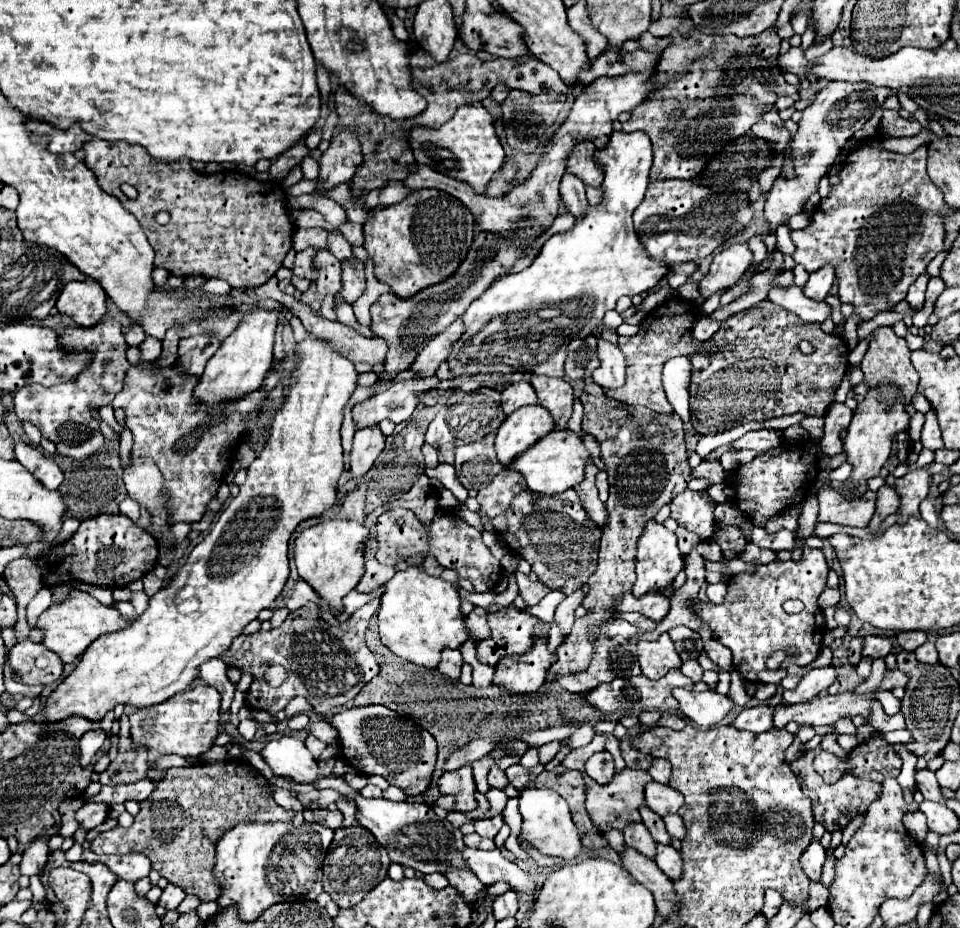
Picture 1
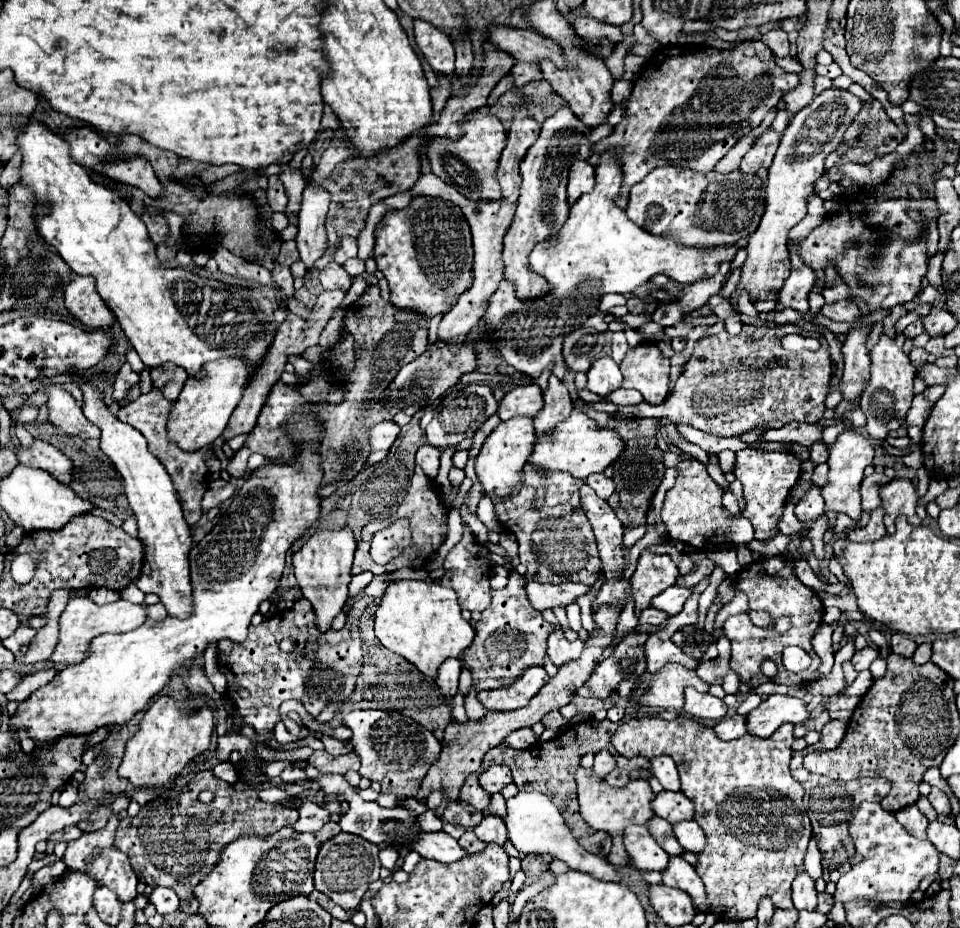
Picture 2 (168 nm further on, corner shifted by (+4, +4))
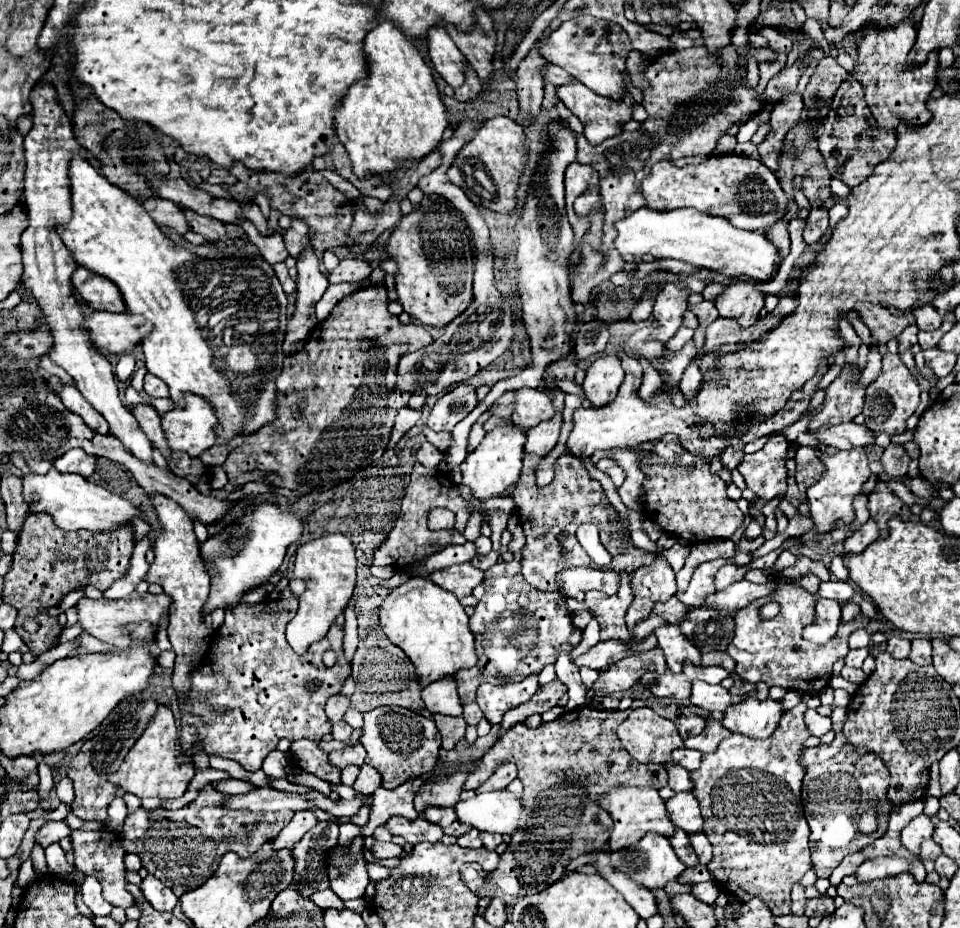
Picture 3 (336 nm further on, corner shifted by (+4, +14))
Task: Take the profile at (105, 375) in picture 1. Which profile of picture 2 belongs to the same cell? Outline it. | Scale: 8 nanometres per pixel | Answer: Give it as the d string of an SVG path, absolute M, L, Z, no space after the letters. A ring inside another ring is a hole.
M42 384L48 388L48 408L50 422L58 426L68 436L80 438L100 438L100 428L96 428L86 416L78 402L60 384Z

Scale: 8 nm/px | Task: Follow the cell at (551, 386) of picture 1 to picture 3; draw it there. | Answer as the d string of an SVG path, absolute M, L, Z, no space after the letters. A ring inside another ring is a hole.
M556 390L554 398L552 398L552 404L554 404L554 410L556 410L554 418L550 418L546 422L540 422L540 424L532 426L530 430L526 430L526 444L524 444L526 452L546 456L556 446L558 436L560 436L560 428L562 428L564 396L566 396L566 392Z

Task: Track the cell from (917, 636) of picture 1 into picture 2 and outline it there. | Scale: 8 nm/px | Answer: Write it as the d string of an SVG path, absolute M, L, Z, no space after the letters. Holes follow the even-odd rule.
M894 634L892 640L890 640L890 650L896 652L898 656L908 656L908 658L910 658L910 656L914 654L916 646L918 646L918 644L916 644L912 638L904 636L904 634Z

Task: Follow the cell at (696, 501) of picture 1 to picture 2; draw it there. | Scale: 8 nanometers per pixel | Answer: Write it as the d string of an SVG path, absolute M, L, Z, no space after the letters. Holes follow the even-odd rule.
M682 458L676 466L676 484L666 492L660 518L666 524L668 536L698 548L696 536L706 538L710 544L748 544L754 538L752 524L742 514L730 514L722 505L724 492L710 478L706 468L696 458Z

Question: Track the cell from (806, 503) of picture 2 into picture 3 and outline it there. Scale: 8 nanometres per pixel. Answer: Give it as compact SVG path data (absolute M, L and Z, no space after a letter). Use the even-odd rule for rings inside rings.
M800 446L796 451L796 464L798 464L796 482L800 488L808 488L824 472L824 464L816 456L816 450L813 447Z

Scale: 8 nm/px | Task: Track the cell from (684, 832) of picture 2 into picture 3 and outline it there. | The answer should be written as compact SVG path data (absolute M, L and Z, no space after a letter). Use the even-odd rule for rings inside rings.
M694 832L690 834L690 842L698 854L700 864L706 864L712 858L712 844L708 842L708 838L704 836L704 832Z

